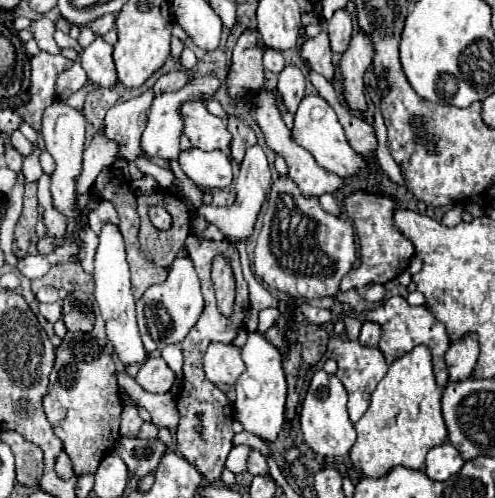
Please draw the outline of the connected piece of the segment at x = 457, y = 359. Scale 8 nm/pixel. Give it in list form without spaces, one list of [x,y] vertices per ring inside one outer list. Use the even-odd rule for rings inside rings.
[[[467,336],[459,342],[453,342],[445,354],[445,364],[449,368],[449,380],[459,382],[471,376],[475,360],[479,356],[479,346],[475,336]]]

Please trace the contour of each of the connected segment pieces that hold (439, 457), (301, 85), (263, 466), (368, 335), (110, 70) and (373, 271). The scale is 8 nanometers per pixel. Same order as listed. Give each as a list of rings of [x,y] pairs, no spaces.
[[[443,444],[443,446],[435,446],[429,450],[425,474],[431,480],[443,482],[443,480],[451,478],[455,472],[459,472],[461,466],[463,466],[463,458],[461,458],[459,450],[453,448],[451,444]]]
[[[285,66],[279,74],[279,84],[277,84],[285,106],[293,114],[295,108],[299,106],[299,100],[305,96],[305,76],[297,66]]]
[[[251,450],[251,456],[249,456],[249,466],[247,470],[255,476],[269,476],[269,466],[267,466],[267,460],[257,452],[257,450]]]
[[[363,322],[363,328],[361,328],[361,344],[367,344],[367,346],[377,346],[381,338],[381,326],[375,324],[375,322]]]
[[[99,36],[91,46],[85,48],[85,52],[79,58],[89,80],[103,88],[115,88],[119,84],[111,54],[113,54],[113,46]]]
[[[357,190],[343,198],[343,208],[355,226],[359,254],[361,254],[361,266],[357,270],[353,270],[353,274],[347,274],[341,280],[341,292],[349,290],[349,288],[363,288],[369,284],[385,284],[387,280],[393,280],[401,272],[405,272],[409,266],[409,260],[413,258],[415,248],[413,248],[411,240],[405,238],[393,224],[393,214],[399,208],[399,202],[385,194],[369,194],[369,192]]]

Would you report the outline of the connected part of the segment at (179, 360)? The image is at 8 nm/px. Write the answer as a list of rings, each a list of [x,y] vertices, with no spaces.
[[[169,344],[163,348],[163,360],[169,364],[169,368],[181,376],[181,366],[183,366],[183,352],[179,348],[179,344]]]

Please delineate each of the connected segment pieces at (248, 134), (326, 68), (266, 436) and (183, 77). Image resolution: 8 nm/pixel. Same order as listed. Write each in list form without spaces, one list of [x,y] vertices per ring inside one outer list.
[[[235,116],[227,118],[227,128],[229,128],[231,136],[233,136],[233,140],[231,140],[231,156],[233,156],[233,160],[237,164],[241,164],[241,160],[245,156],[245,150],[257,144],[255,132],[249,126],[245,126],[241,120],[237,120]]]
[[[325,30],[315,38],[305,36],[305,40],[301,44],[301,56],[305,62],[309,62],[311,70],[323,74],[327,80],[333,80],[335,68],[331,62],[331,48],[329,48],[329,38],[327,38]]]
[[[251,332],[249,340],[243,346],[243,362],[247,366],[245,374],[237,380],[237,398],[233,402],[235,418],[243,424],[243,428],[265,442],[273,442],[285,422],[285,398],[287,398],[287,382],[281,364],[279,352],[275,346],[267,342],[259,332]]]
[[[175,70],[169,74],[163,74],[155,84],[153,84],[153,94],[161,96],[165,92],[177,92],[189,82],[189,72],[185,70]]]

